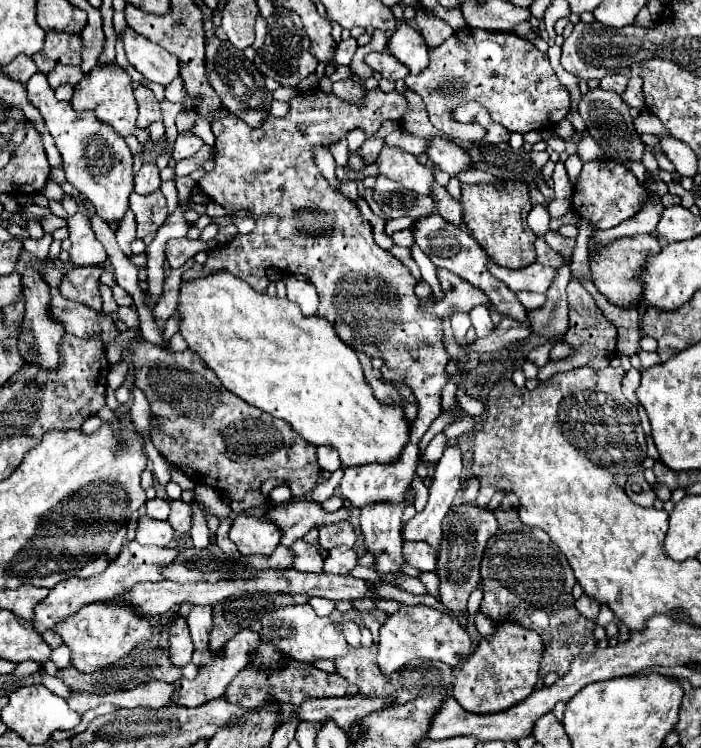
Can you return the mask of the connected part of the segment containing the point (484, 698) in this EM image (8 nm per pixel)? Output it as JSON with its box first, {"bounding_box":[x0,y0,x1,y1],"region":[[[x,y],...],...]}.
{"bounding_box":[452,622,544,714],"region":[[[498,622],[496,632],[480,640],[472,656],[456,672],[452,696],[472,714],[494,714],[508,710],[528,698],[538,682],[538,664],[544,652],[542,638],[516,622]]]}

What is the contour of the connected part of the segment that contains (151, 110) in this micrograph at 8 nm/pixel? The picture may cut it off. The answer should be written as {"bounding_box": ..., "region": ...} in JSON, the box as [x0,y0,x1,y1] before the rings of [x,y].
{"bounding_box":[134,86,162,128],"region":[[[138,86],[134,90],[134,96],[136,96],[136,102],[138,102],[138,112],[140,112],[140,116],[138,116],[138,126],[140,128],[148,128],[152,122],[162,120],[160,102],[156,100],[156,96],[152,94],[150,88]]]}

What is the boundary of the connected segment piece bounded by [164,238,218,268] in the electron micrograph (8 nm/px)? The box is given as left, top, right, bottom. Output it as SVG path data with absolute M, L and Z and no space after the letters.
M180 238L180 240L170 240L166 244L166 260L170 262L170 268L180 268L186 264L186 260L190 260L196 252L210 252L214 246L218 246L216 240L210 242L200 242L200 240L188 240L188 238Z

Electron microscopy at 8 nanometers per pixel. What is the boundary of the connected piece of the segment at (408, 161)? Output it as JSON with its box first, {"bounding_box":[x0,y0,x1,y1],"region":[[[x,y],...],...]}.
{"bounding_box":[378,146,434,194],"region":[[[394,146],[382,148],[378,156],[378,172],[416,194],[430,194],[434,184],[434,172],[430,166],[420,164],[414,154]]]}

